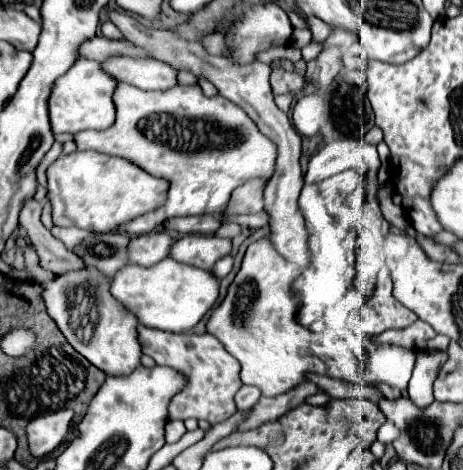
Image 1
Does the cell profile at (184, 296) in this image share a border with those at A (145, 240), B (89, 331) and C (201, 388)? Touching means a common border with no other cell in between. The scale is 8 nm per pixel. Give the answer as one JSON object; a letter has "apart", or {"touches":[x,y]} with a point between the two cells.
{"A":{"touches":[149,265]},"B":{"touches":[122,302]},"C":{"touches":[164,330]}}

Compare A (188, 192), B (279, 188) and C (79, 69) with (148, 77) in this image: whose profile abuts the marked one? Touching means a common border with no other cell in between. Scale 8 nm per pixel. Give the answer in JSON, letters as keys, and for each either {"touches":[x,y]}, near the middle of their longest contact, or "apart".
{"A":{"touches":[147,89]},"B":{"touches":[166,63]},"C":{"touches":[108,73]}}

